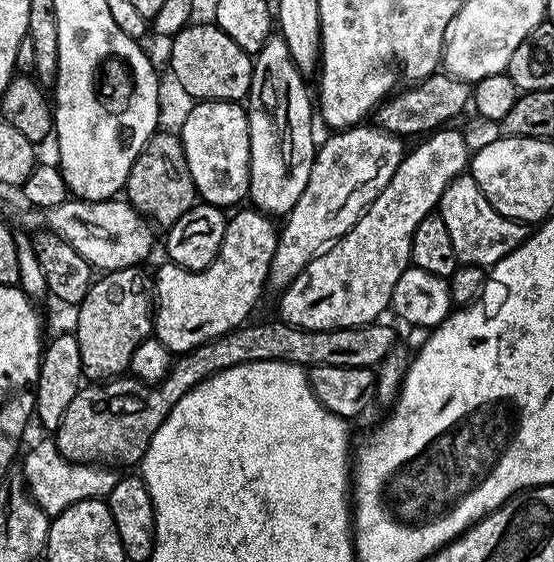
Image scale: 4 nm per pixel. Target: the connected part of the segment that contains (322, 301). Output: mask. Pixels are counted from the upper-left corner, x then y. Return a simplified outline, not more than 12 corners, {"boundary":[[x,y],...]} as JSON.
{"boundary":[[422,137],[361,219],[280,291],[280,321],[376,322],[411,236],[471,161]]}

